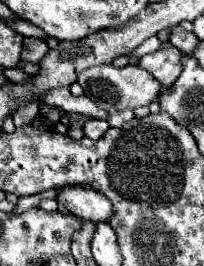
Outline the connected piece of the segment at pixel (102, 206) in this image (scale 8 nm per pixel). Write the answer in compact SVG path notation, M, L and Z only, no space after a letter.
M62 186L56 190L56 200L64 204L74 216L92 222L108 222L112 216L112 204L106 196L100 196L92 188L84 186Z

